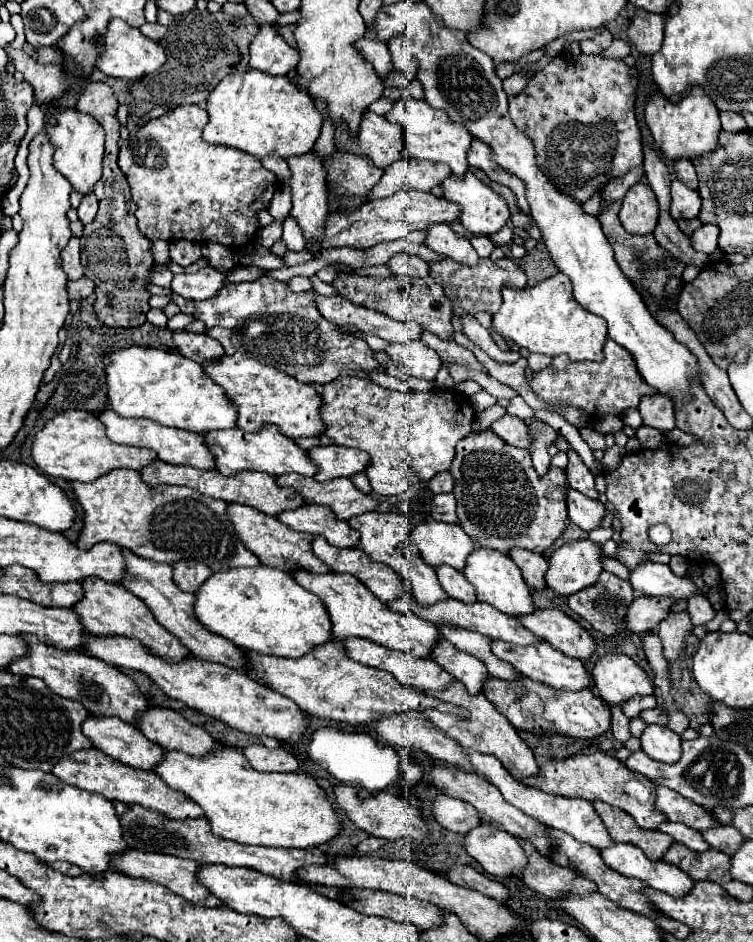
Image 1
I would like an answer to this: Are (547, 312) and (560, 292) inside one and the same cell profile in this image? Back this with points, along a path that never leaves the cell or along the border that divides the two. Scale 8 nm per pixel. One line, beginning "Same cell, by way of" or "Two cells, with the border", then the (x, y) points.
Same cell, by way of (558, 305)

